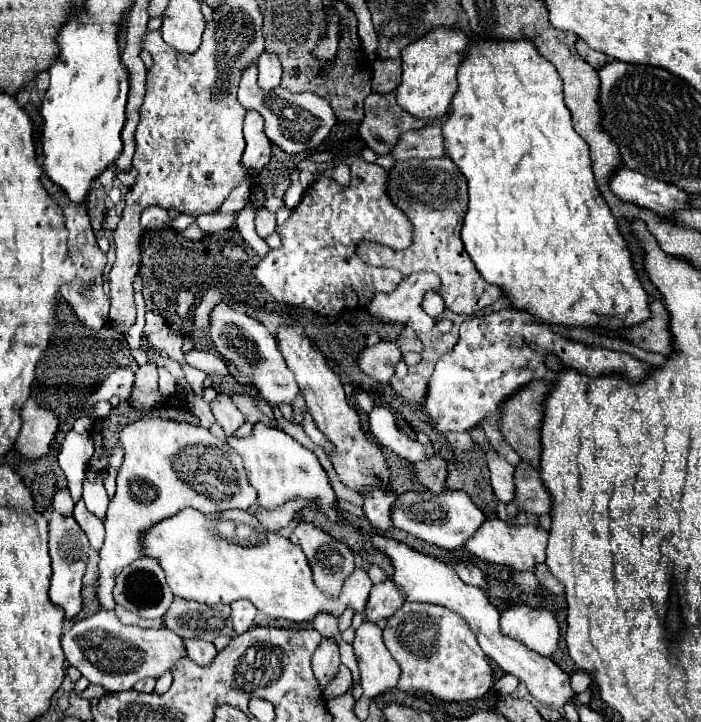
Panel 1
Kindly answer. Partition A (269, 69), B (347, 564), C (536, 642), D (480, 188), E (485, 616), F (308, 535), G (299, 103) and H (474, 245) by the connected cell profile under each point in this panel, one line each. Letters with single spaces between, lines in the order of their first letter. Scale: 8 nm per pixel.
A
B F
C
D H
E
G

